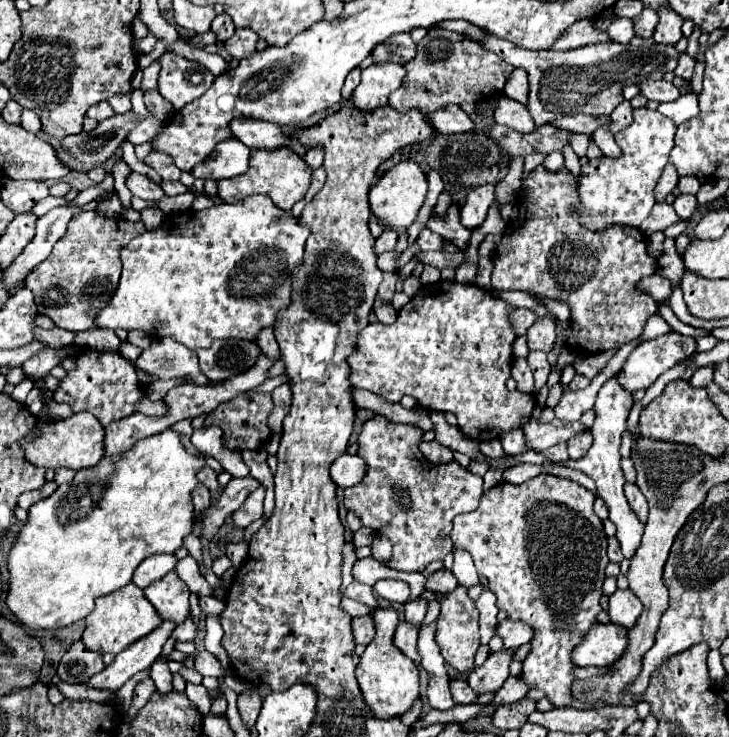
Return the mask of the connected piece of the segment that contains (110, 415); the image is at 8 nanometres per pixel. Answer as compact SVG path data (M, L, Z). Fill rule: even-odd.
M97 351L79 353L77 369L69 371L67 377L59 383L59 387L55 391L57 403L67 403L73 409L73 413L89 411L103 425L109 425L115 419L123 419L123 417L135 413L135 403L141 401L143 397L145 397L145 391L137 383L135 365L125 361L119 353L97 353ZM73 401L75 401L75 407L73 407Z

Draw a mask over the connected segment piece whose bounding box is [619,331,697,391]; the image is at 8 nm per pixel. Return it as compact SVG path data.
M669 331L661 337L643 341L625 361L619 373L619 383L627 391L637 391L655 383L655 379L687 359L697 351L697 341L677 331Z

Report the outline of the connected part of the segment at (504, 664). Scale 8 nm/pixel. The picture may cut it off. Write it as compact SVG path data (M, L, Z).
M513 651L489 653L489 657L485 659L485 663L483 663L481 667L475 667L475 669L469 673L469 677L467 677L469 687L471 687L477 695L499 691L501 685L505 683L505 679L509 677L511 655L513 655Z

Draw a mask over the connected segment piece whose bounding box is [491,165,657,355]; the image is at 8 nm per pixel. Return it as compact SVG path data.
M541 165L531 171L519 189L519 219L511 223L493 255L493 275L491 287L499 291L525 291L531 295L541 295L547 299L565 301L571 309L571 319L567 327L567 347L575 355L595 355L611 349L613 345L623 345L635 339L649 315L657 311L657 303L649 293L641 293L637 285L643 277L657 273L657 259L649 255L645 237L639 229L605 229L605 233L593 233L585 225L577 225L577 217L569 213L577 205L577 179L563 167L557 173L545 171Z

